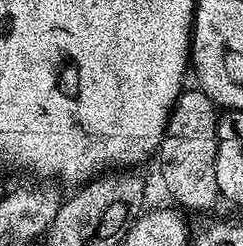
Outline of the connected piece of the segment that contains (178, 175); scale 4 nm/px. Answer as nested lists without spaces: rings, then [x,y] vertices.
[[[199,88],[185,89],[176,101],[172,115],[168,117],[164,138],[158,147],[160,178],[164,181],[169,196],[173,198],[172,202],[185,211],[208,210],[215,202],[221,201],[216,167],[217,121],[217,106],[210,100],[210,96],[206,96],[206,92]]]

